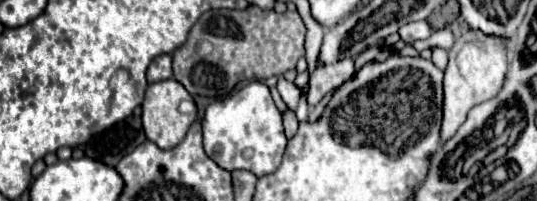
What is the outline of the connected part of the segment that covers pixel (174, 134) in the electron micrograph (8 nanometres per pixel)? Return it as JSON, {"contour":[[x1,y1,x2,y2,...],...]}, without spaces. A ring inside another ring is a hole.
{"contour":[[166,79,166,81,158,81,148,85,146,89,146,97,142,103,142,125,146,131,146,137,156,143,160,149,172,149,176,147,188,133,190,125,196,121,196,115,186,115,178,111,180,101,192,101,190,93,184,89,182,83,178,83,176,79]]}

